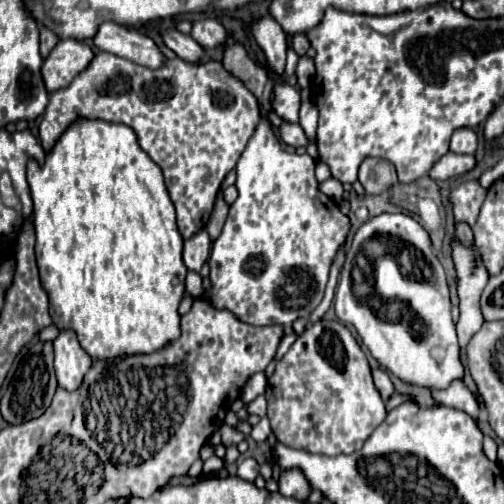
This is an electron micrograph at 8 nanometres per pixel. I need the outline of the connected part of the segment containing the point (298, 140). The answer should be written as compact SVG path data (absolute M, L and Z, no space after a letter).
M282 122L282 126L280 126L280 138L282 138L286 144L294 146L294 148L308 144L308 140L306 140L306 136L304 136L304 130L302 130L298 124Z

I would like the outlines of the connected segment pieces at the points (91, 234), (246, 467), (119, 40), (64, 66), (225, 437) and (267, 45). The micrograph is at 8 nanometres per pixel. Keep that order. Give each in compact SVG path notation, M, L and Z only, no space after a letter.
M76 120L56 142L52 152L46 156L44 166L38 166L34 160L28 162L26 180L30 186L30 196L34 202L34 232L36 232L36 262L40 270L42 288L50 298L50 316L60 330L74 330L80 346L88 352L92 360L112 360L116 356L134 356L134 354L152 354L164 348L168 342L180 336L180 314L178 306L186 294L184 280L188 268L182 262L182 236L176 228L174 204L166 192L162 170L150 160L150 156L138 146L136 134L124 124L110 124L104 120Z
M247 458L242 460L238 464L238 476L248 480L248 482L254 482L254 478L259 475L259 465L253 458Z
M104 22L100 26L98 34L94 36L94 44L104 52L112 52L120 58L132 60L152 70L164 66L166 62L166 56L160 52L160 48L150 36L134 28L118 26L114 22Z
M60 40L50 56L42 64L42 78L48 92L66 88L76 74L80 74L92 62L94 52L88 44L78 40Z
M222 426L222 428L220 428L220 434L222 434L222 444L224 444L224 446L239 444L246 438L246 435L236 428L230 428L230 426Z
M266 14L254 22L252 32L254 32L258 46L262 48L264 56L266 56L266 68L268 68L270 76L272 74L284 76L288 46L286 46L286 34L280 28L280 24L272 16Z

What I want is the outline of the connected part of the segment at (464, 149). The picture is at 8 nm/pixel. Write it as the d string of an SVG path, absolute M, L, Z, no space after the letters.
M458 128L450 140L450 152L474 154L478 148L478 136L472 128Z

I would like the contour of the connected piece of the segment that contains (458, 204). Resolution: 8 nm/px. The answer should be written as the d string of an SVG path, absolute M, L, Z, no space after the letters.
M478 180L464 182L462 186L454 188L450 194L450 200L454 204L456 222L466 222L466 224L474 226L478 220L480 206L482 206L484 198L486 198L486 194L484 194L484 188L480 186Z

